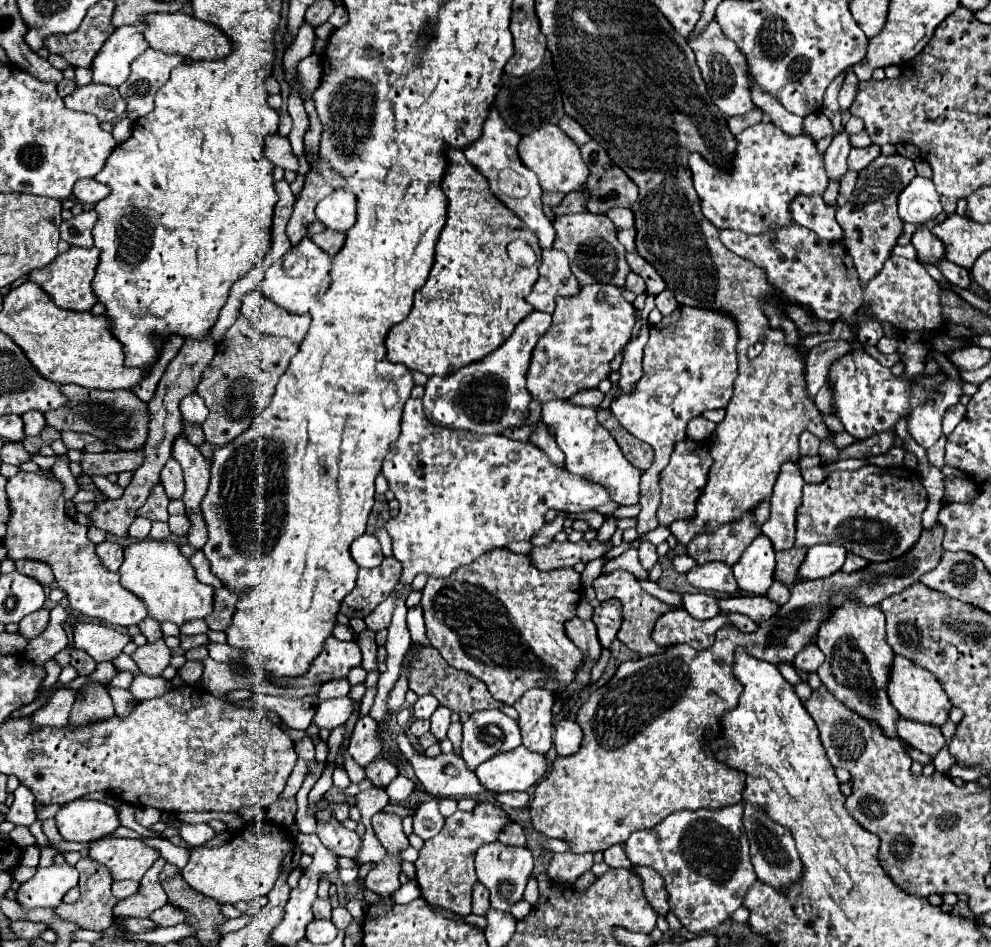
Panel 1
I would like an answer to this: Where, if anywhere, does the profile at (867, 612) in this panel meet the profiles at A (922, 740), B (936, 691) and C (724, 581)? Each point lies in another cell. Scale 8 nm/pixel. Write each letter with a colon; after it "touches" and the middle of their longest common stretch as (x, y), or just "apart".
A: touches (895, 726)
B: touches (887, 690)
C: apart

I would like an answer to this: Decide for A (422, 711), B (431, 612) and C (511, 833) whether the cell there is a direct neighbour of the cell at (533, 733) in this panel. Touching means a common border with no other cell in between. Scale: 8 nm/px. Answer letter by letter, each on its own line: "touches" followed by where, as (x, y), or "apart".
A: apart
B: touches (538, 688)
C: apart

